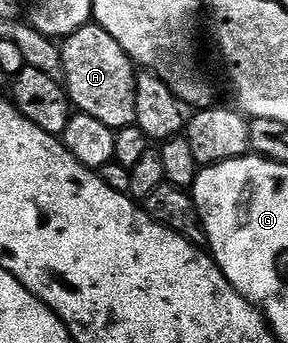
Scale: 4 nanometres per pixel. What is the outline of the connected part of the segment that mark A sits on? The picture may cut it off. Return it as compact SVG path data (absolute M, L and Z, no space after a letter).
M90 23L60 42L65 92L69 94L72 108L79 113L107 123L119 130L135 122L135 83L137 73L129 56L111 39L103 26Z

